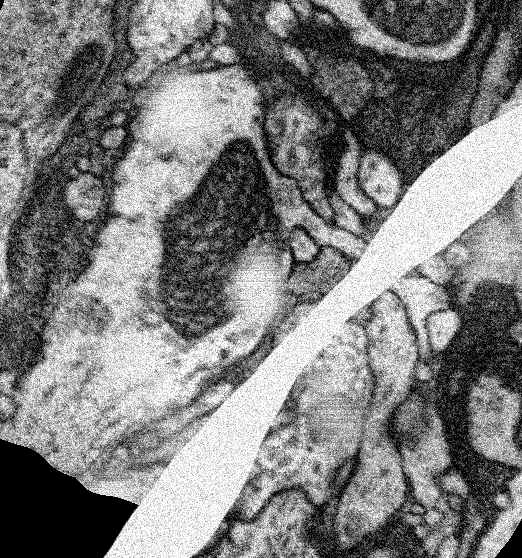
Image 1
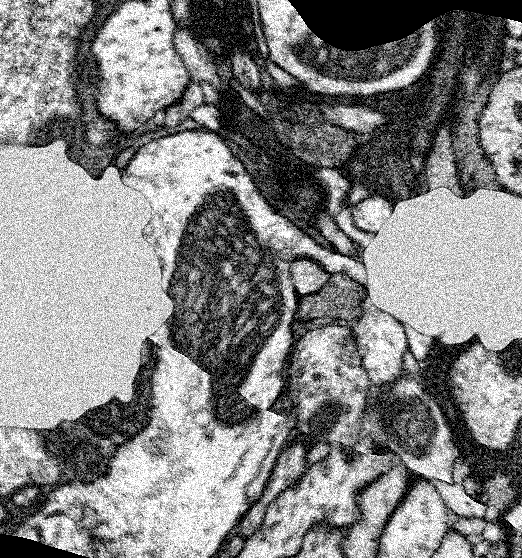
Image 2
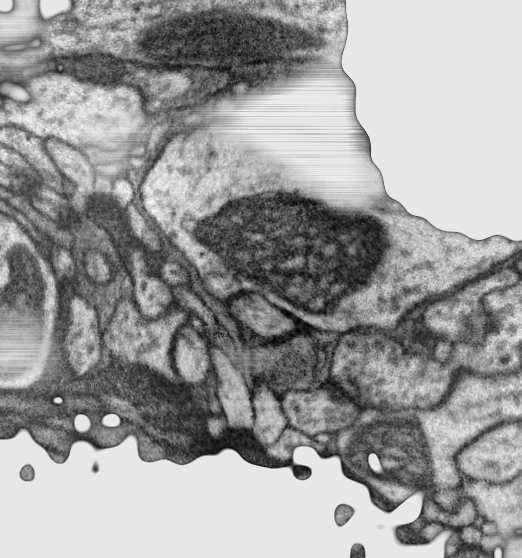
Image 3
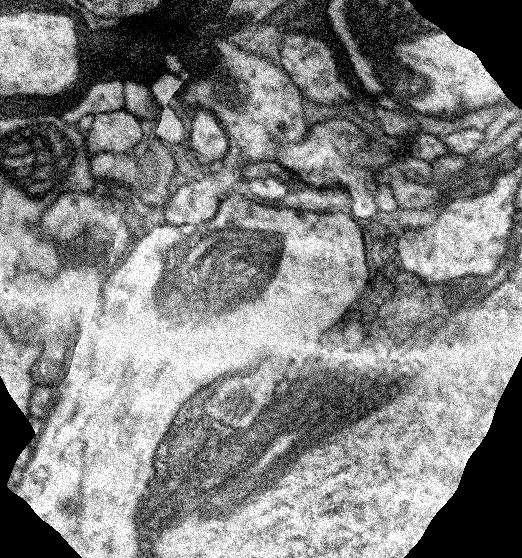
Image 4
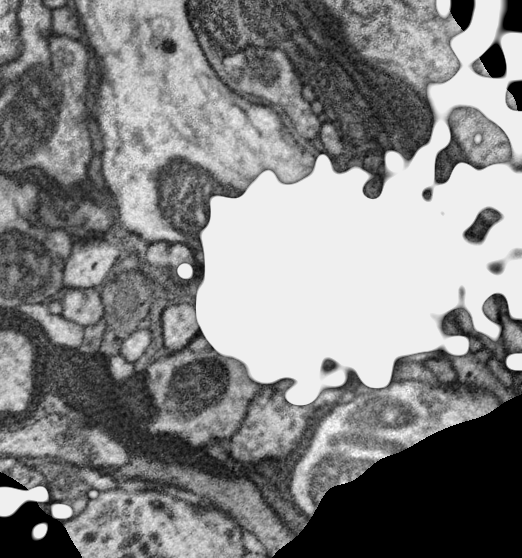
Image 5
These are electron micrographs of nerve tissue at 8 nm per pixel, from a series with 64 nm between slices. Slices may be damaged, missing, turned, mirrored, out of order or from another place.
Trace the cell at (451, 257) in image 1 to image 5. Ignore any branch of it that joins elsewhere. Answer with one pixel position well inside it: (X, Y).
(121, 372)

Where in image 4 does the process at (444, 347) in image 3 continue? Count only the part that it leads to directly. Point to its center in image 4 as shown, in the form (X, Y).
(16, 151)

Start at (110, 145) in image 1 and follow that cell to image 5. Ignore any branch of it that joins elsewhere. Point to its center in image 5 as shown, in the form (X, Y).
(329, 136)

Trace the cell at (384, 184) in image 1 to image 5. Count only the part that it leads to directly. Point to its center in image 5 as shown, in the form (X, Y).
(181, 324)

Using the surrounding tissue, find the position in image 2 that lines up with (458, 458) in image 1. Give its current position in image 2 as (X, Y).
(464, 456)

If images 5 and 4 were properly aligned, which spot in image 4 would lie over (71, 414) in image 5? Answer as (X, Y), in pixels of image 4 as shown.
(121, 18)

